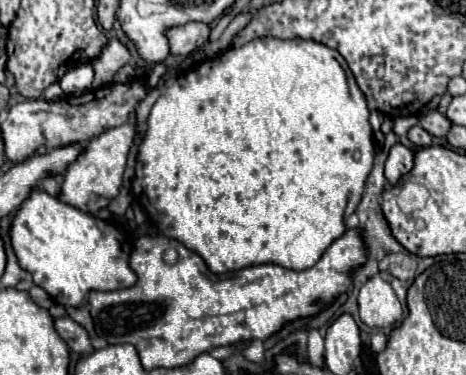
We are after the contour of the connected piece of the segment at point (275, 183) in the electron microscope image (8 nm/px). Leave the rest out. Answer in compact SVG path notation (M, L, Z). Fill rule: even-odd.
M258 38L258 40L252 40L248 42L246 46L240 46L240 48L232 48L232 50L226 50L222 52L220 56L212 58L212 60L206 60L202 62L198 68L190 70L186 76L178 78L172 86L168 86L164 90L164 94L158 98L158 102L154 104L150 116L148 116L148 130L144 134L144 140L140 144L140 152L138 152L138 164L136 164L136 178L132 182L132 194L134 198L146 208L148 212L148 206L150 210L154 210L154 220L159 232L162 235L168 236L168 238L174 238L178 242L182 242L188 250L194 250L210 268L210 272L214 274L226 274L226 272L236 272L236 270L242 270L246 266L254 266L254 264L278 264L278 266L286 266L290 270L306 270L310 266L314 266L322 254L326 252L326 248L344 234L346 226L344 226L344 208L346 208L346 202L348 202L348 184L346 184L346 166L352 162L352 156L354 156L354 150L356 150L356 134L354 134L354 118L350 116L350 112L354 112L354 104L350 102L350 90L348 90L348 82L346 82L346 74L344 74L344 68L342 64L336 60L338 58L338 52L324 46L324 44L318 44L318 42L312 42L312 40L300 40L300 38L294 38L294 40L278 40L278 38Z

